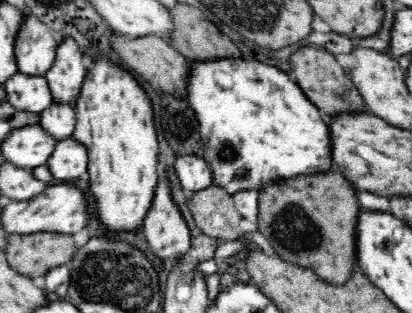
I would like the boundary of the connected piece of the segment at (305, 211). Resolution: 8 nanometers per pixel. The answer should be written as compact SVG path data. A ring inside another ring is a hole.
M336 169L300 174L262 186L258 191L257 223L282 260L314 270L330 285L344 285L356 266L356 222L362 207L357 189Z

